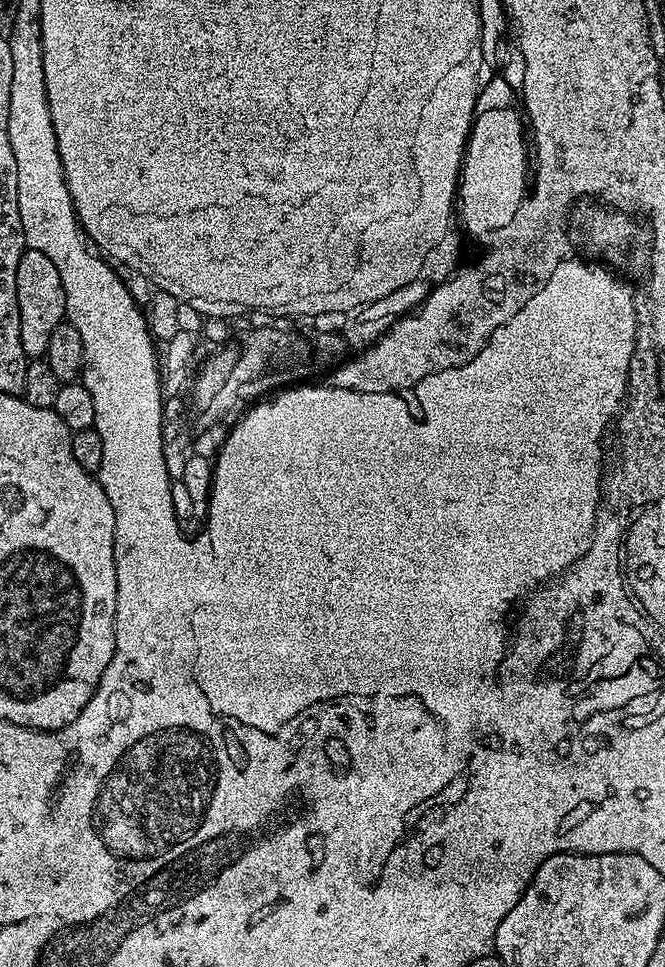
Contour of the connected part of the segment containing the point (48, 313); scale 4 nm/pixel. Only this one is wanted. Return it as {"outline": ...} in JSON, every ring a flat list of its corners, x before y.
{"outline":[[25,247,22,258,18,258,16,289,18,290,22,350,26,350,29,358,47,357,50,338,54,330,58,330,58,326,66,320,64,315,66,294,62,290,62,278,58,278,58,270,54,262,50,262,46,254]]}

